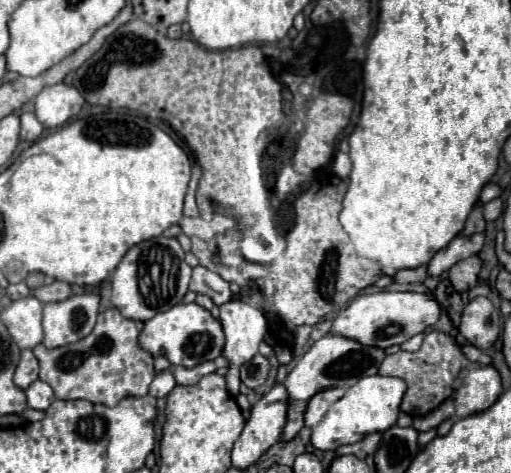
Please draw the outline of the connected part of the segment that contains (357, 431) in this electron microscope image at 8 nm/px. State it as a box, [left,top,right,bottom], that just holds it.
[311,374,407,450]

